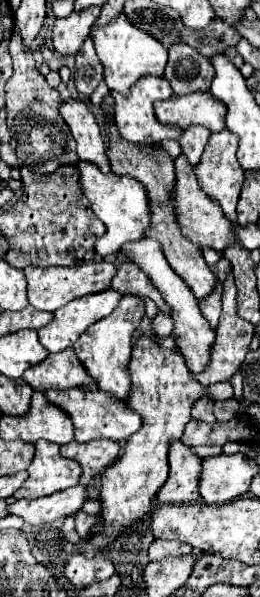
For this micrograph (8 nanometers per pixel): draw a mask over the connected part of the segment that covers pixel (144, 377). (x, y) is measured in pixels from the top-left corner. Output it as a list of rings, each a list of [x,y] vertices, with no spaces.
[[[140,337],[136,347],[132,349],[132,359],[128,365],[132,387],[128,397],[124,399],[126,405],[138,413],[144,421],[138,433],[128,437],[124,455],[112,463],[102,473],[102,489],[100,489],[100,523],[92,527],[92,537],[84,541],[82,553],[86,557],[94,557],[96,553],[108,549],[122,531],[138,523],[146,513],[150,513],[150,503],[154,501],[156,493],[168,479],[168,449],[174,441],[180,441],[186,423],[190,421],[190,409],[196,399],[210,397],[210,399],[232,399],[234,391],[228,381],[218,382],[208,387],[198,385],[186,367],[182,355],[176,353],[176,339],[154,339],[154,337]]]

